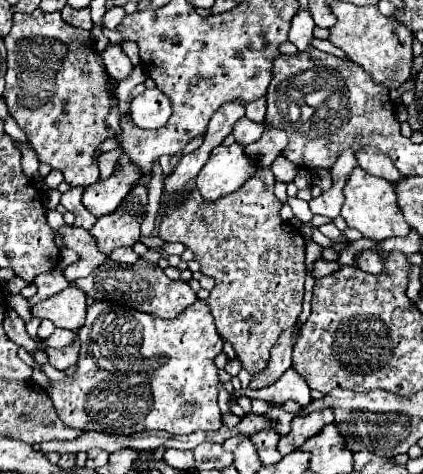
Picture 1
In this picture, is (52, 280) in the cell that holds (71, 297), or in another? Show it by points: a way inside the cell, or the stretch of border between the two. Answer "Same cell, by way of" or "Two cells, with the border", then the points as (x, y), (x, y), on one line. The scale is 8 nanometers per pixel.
Two cells, with the border (30, 308), (38, 305), (46, 298), (49, 299), (49, 297), (57, 295), (57, 293), (66, 289), (70, 284)

